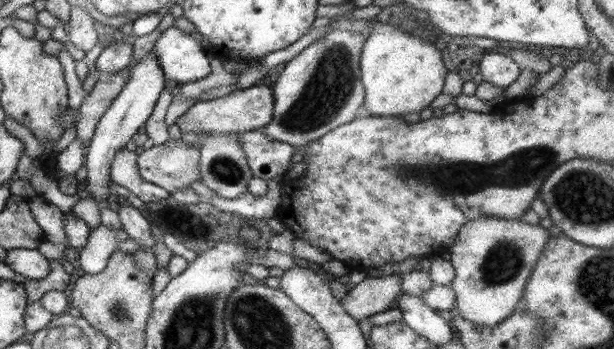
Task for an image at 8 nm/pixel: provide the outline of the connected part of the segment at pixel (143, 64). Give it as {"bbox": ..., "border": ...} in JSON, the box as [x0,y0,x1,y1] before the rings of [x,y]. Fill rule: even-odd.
{"bbox":[79,51,164,211],"border":[[[149,51],[144,58],[134,62],[131,73],[127,77],[127,83],[123,85],[119,94],[109,103],[103,116],[97,121],[93,136],[90,138],[89,147],[86,149],[84,166],[87,168],[79,193],[86,198],[91,198],[97,202],[97,208],[102,211],[108,208],[105,198],[111,193],[110,189],[110,168],[115,154],[125,148],[126,142],[129,142],[137,132],[144,126],[147,118],[152,113],[159,93],[163,90],[164,84],[163,71],[160,69],[156,56]]]}

